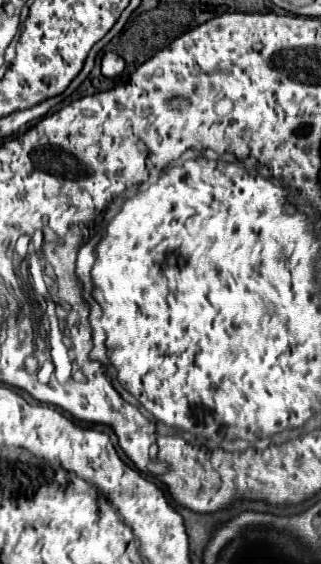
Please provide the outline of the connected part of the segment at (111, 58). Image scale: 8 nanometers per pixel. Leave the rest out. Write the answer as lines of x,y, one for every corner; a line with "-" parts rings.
107,52
107,54
103,56
103,60
101,60
101,72
103,72
105,78
115,78
115,76
119,76
119,74
123,72
123,68
125,68
125,62
123,62
123,58
121,58
119,54
115,54
115,52

